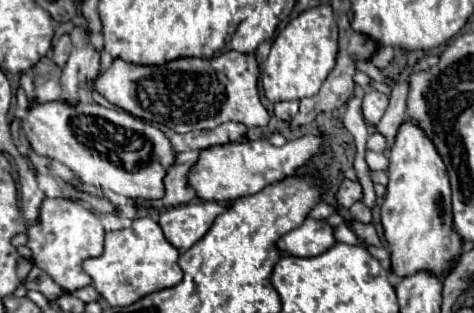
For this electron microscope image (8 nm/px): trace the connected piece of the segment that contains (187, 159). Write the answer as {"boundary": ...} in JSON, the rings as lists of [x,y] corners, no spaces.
{"boundary":[[[201,151],[179,153],[177,161],[173,163],[173,167],[165,179],[165,187],[167,187],[165,197],[159,201],[145,201],[145,205],[159,209],[159,207],[173,207],[173,205],[181,205],[181,203],[191,203],[193,199],[197,199],[195,189],[189,185],[189,173],[191,173],[191,167],[197,163],[199,153]]]}

